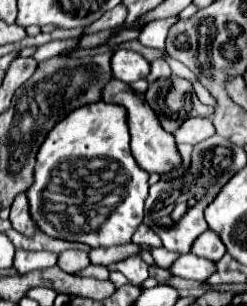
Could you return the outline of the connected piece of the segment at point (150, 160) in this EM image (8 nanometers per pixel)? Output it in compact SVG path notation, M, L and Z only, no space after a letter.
M111 80L111 86L107 86L107 90L103 90L103 100L125 106L127 120L129 120L129 132L131 132L131 152L133 152L133 158L137 160L137 164L145 172L149 172L149 174L151 172L169 174L171 170L181 166L181 152L177 150L173 134L163 130L163 126L159 124L157 114L153 112L151 106L147 106L147 100L145 100L143 94L131 90L131 86L125 84L125 82Z

